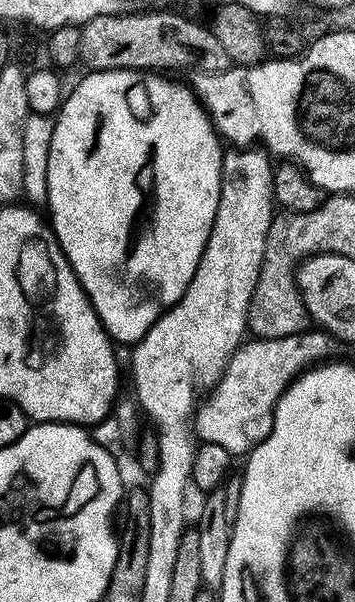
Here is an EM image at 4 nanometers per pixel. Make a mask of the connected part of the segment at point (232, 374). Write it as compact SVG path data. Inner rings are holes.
M308 329L300 335L283 338L249 339L240 344L238 350L231 355L230 361L223 369L219 382L211 389L206 399L196 408L193 417L193 431L200 442L224 446L233 457L248 454L255 444L267 435L268 424L274 415L276 402L284 393L284 389L298 378L303 371L326 360L335 345L334 338L321 329Z

